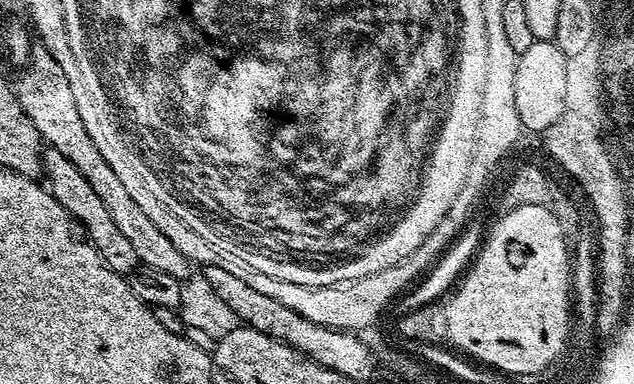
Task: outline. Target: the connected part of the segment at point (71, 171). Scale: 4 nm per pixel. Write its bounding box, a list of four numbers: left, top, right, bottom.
[43,148,139,274]

